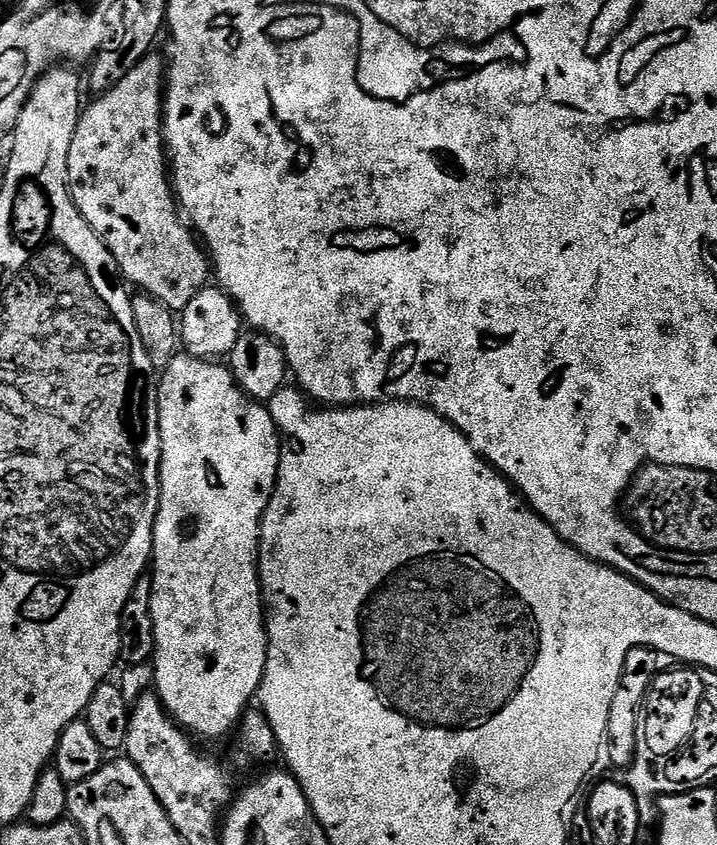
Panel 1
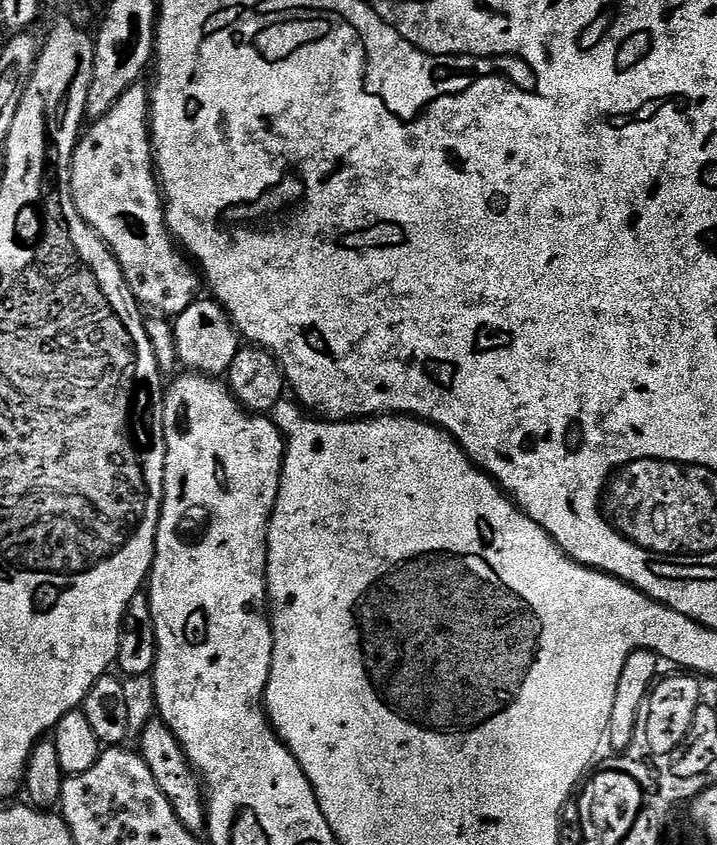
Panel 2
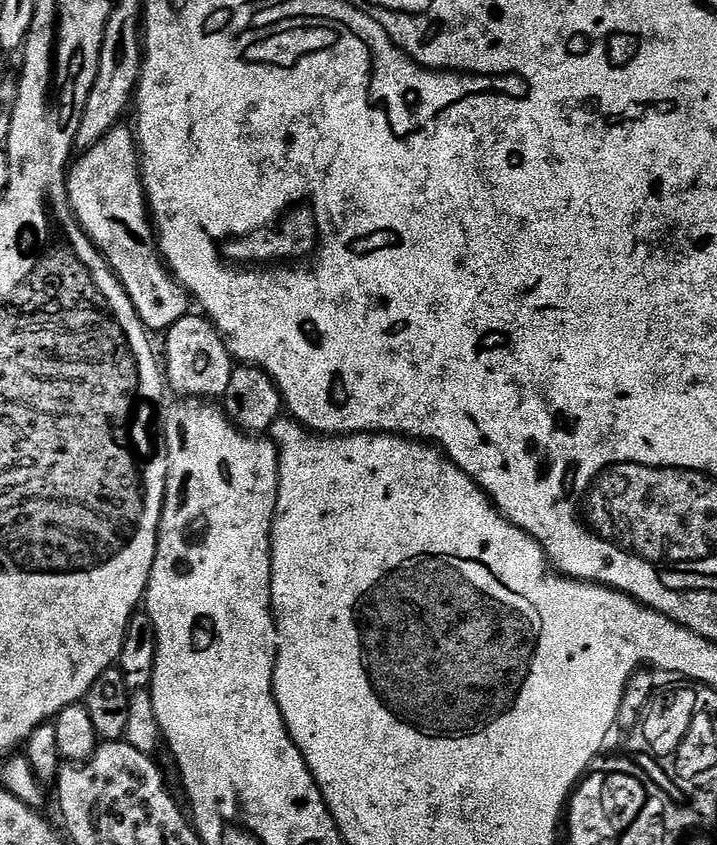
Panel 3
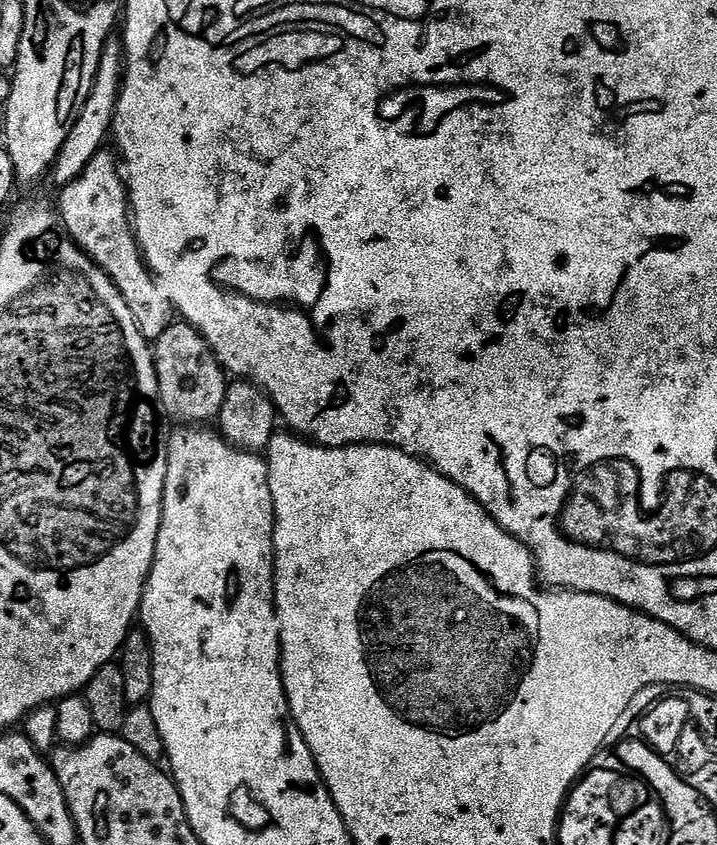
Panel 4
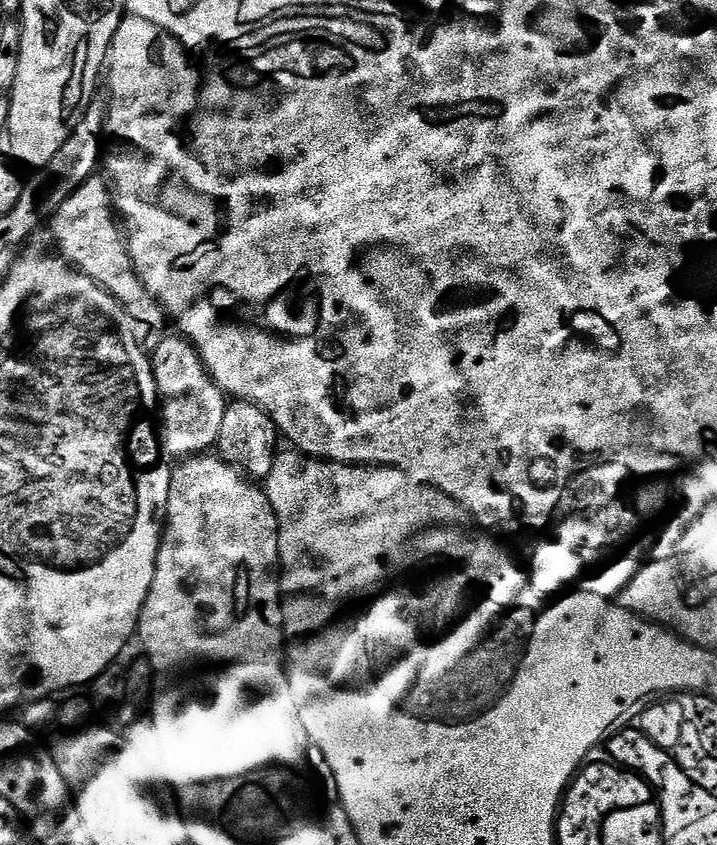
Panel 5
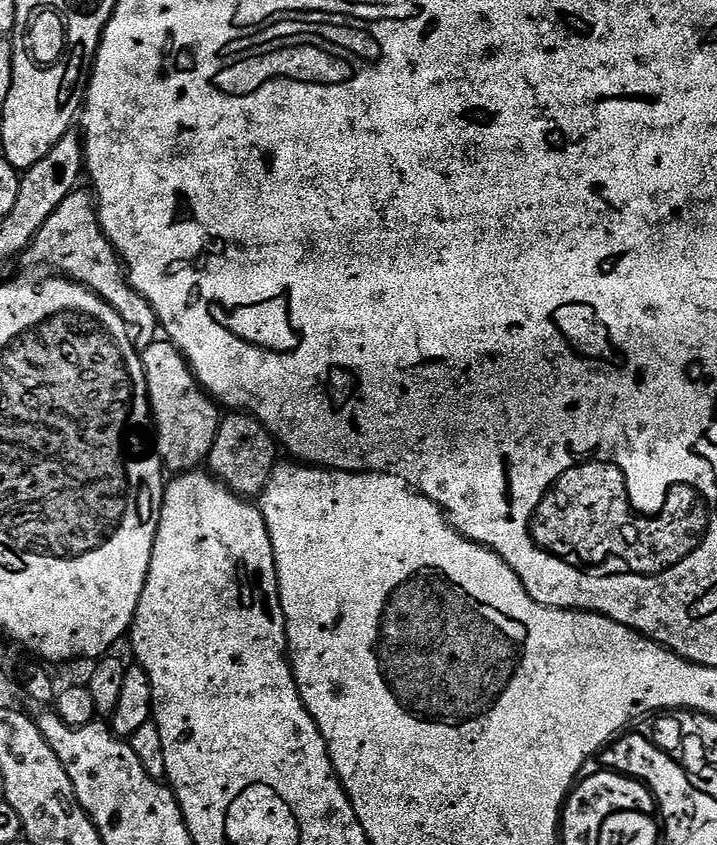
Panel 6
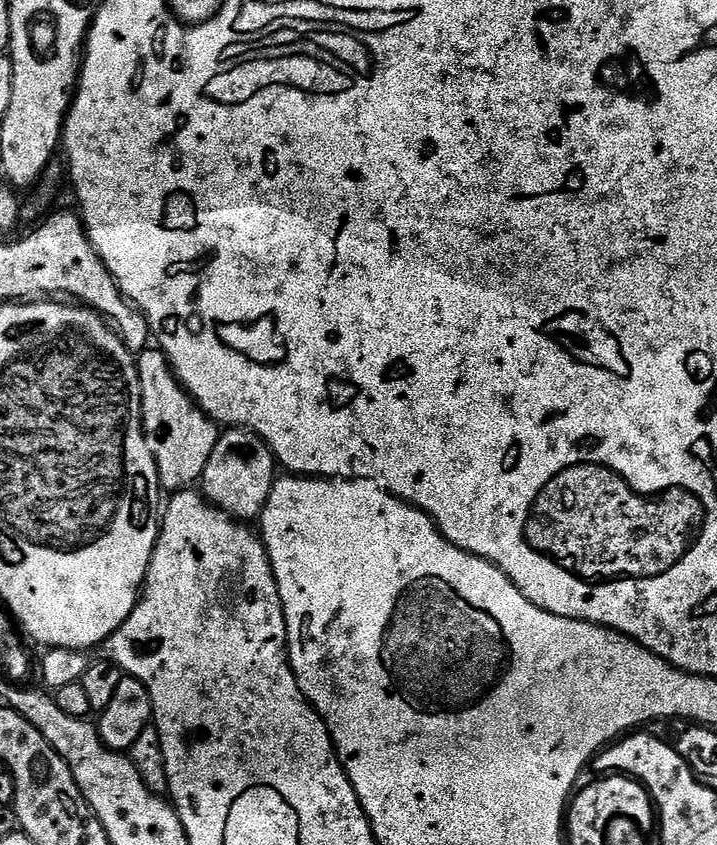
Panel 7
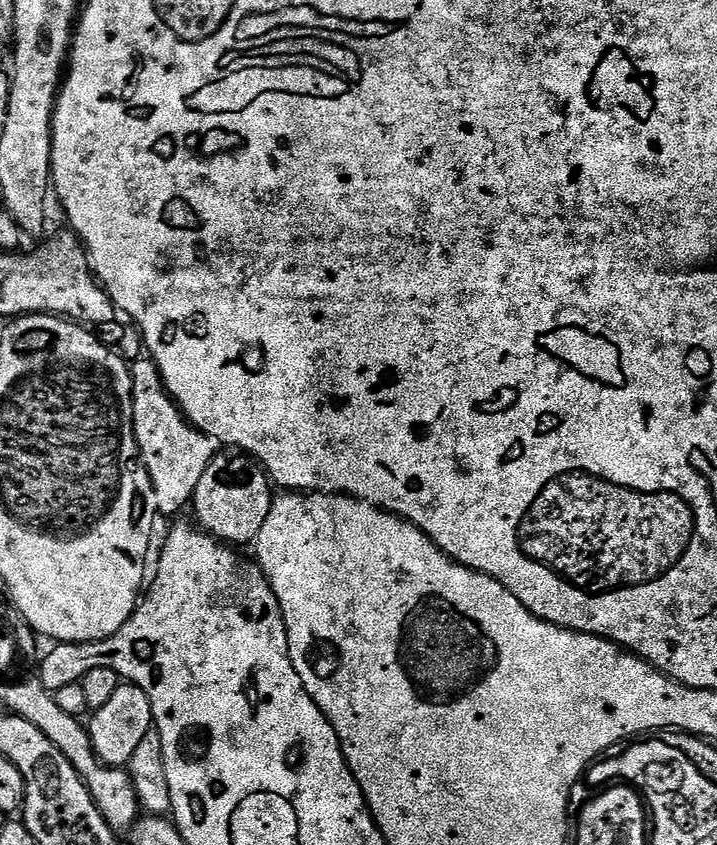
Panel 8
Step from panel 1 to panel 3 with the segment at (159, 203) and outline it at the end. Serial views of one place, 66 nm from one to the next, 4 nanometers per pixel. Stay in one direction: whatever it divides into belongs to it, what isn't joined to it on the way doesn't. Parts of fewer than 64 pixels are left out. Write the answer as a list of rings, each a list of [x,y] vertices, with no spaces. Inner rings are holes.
[[[115,126],[96,145],[75,157],[68,173],[68,205],[72,207],[80,228],[88,235],[92,245],[104,255],[112,273],[119,278],[145,329],[152,334],[164,334],[174,326],[174,322],[189,315],[190,297],[168,271],[168,265],[160,255],[148,211],[148,197],[144,195],[144,182],[140,179],[140,154],[136,138],[131,127],[122,127]]]

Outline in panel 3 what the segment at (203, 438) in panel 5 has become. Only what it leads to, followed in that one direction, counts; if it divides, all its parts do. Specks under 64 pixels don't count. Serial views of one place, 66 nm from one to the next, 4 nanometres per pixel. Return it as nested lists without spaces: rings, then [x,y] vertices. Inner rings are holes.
[[[203,314],[183,316],[168,329],[163,340],[162,372],[166,377],[167,387],[171,391],[173,388],[178,394],[177,397],[222,398],[226,394],[226,386],[230,386],[234,361],[228,347],[224,345],[223,336],[207,316]]]

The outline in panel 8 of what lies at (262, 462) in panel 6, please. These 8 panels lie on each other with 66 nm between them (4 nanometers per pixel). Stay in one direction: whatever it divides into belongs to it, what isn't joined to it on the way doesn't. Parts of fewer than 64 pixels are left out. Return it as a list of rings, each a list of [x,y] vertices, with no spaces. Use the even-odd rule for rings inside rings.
[[[224,450],[217,454],[206,466],[206,474],[198,481],[190,501],[191,511],[196,511],[195,523],[209,536],[229,545],[251,545],[270,514],[274,499],[274,488],[253,456],[239,450]]]

